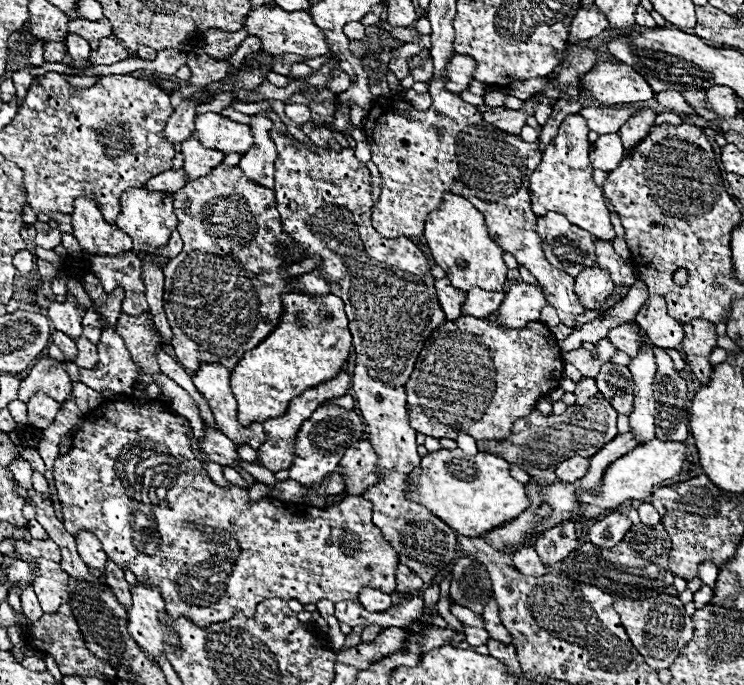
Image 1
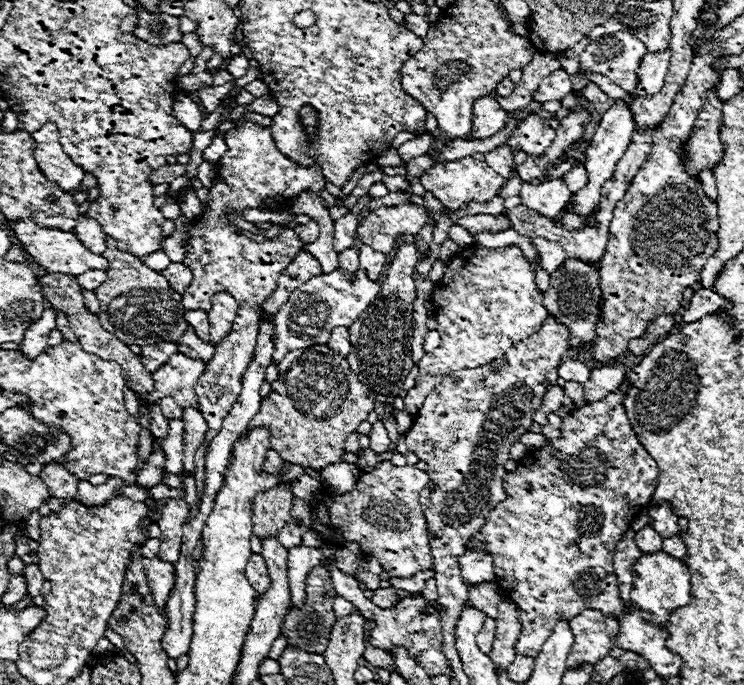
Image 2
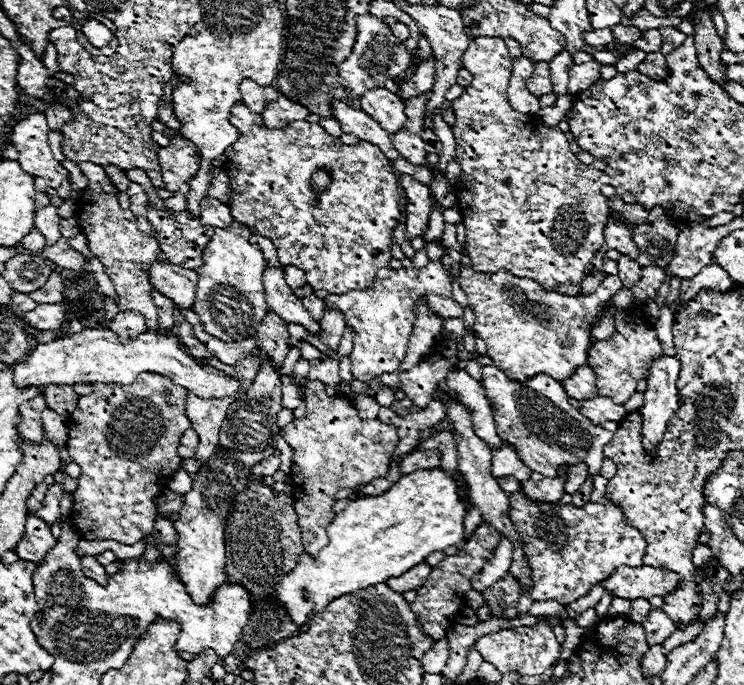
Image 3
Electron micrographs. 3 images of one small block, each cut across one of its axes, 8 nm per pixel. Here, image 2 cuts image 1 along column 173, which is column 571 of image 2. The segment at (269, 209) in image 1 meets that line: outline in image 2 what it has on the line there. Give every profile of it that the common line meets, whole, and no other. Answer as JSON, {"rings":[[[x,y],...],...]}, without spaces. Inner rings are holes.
{"rings":[[[568,258],[560,266],[560,270],[550,276],[550,290],[544,292],[544,306],[548,308],[548,312],[552,316],[556,316],[558,320],[564,320],[568,324],[568,328],[572,332],[570,346],[576,348],[578,352],[582,352],[586,342],[596,338],[594,330],[596,330],[598,312],[600,312],[600,300],[602,300],[602,292],[600,292],[598,282],[600,282],[598,266],[586,264],[582,260]]]}

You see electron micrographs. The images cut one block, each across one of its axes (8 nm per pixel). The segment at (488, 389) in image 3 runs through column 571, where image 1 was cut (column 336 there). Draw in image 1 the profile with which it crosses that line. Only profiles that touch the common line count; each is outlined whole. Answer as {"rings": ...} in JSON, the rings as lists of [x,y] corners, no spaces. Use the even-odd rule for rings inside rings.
{"rings":[[[332,400],[322,402],[308,420],[304,420],[298,438],[296,438],[296,462],[290,466],[290,478],[298,480],[300,484],[314,486],[320,484],[326,476],[330,476],[346,448],[350,448],[354,442],[366,440],[366,422],[360,414],[360,410],[344,410]]]}

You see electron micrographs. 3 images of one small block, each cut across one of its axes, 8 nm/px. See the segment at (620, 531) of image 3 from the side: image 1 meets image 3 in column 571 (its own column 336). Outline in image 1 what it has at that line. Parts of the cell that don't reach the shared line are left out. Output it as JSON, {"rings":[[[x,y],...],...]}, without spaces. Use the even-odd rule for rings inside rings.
{"rings":[[[126,400],[126,402],[112,402],[112,406],[104,406],[104,408],[98,408],[100,412],[96,412],[96,414],[90,414],[90,418],[94,418],[94,420],[86,420],[82,426],[80,426],[80,430],[74,434],[74,448],[78,448],[78,454],[90,454],[90,456],[58,456],[56,458],[56,464],[54,464],[54,484],[56,484],[56,490],[58,490],[58,496],[60,496],[60,502],[62,502],[62,512],[64,512],[64,526],[66,526],[66,530],[72,534],[72,536],[78,536],[78,532],[90,532],[90,534],[94,534],[100,542],[102,542],[102,548],[104,548],[104,552],[108,554],[108,558],[110,560],[114,560],[122,570],[130,570],[130,572],[134,572],[136,574],[136,578],[138,580],[144,580],[144,578],[148,578],[148,584],[150,586],[154,586],[154,588],[158,588],[160,590],[160,594],[164,596],[164,602],[166,602],[166,610],[168,610],[168,614],[174,618],[174,620],[178,620],[178,618],[188,618],[190,622],[194,622],[194,624],[198,624],[198,626],[202,626],[202,628],[208,628],[208,626],[212,626],[212,624],[216,624],[216,622],[226,622],[226,620],[230,620],[234,614],[238,614],[240,610],[246,614],[246,616],[254,616],[254,612],[256,612],[256,606],[262,602],[262,600],[268,600],[268,598],[282,598],[282,600],[290,600],[290,598],[296,598],[300,604],[316,604],[318,600],[322,600],[322,598],[328,598],[328,600],[332,600],[332,602],[342,602],[342,600],[356,600],[358,598],[358,594],[360,594],[360,590],[364,590],[364,588],[374,588],[374,590],[382,590],[382,592],[386,592],[386,594],[392,594],[394,592],[394,588],[396,588],[396,576],[394,576],[394,572],[396,572],[396,568],[398,568],[398,556],[396,556],[396,552],[390,548],[390,544],[388,544],[388,540],[382,536],[382,532],[380,532],[380,528],[376,528],[374,524],[372,524],[372,504],[370,504],[370,500],[364,500],[362,496],[346,496],[342,502],[338,502],[338,504],[334,504],[334,506],[326,506],[326,508],[314,508],[314,506],[308,506],[308,504],[286,504],[286,502],[280,502],[280,500],[276,500],[276,498],[262,498],[262,500],[251,502],[248,496],[248,490],[242,490],[242,488],[238,488],[238,486],[230,486],[228,490],[224,490],[224,488],[220,488],[220,486],[216,486],[214,482],[212,482],[212,478],[208,476],[208,472],[202,468],[202,462],[200,460],[196,460],[194,458],[194,454],[192,454],[192,448],[190,448],[190,438],[186,436],[186,428],[184,428],[184,418],[182,416],[176,416],[172,410],[170,410],[170,406],[166,404],[166,402],[158,402],[158,400],[152,400],[152,402],[142,402],[142,400]],[[106,414],[110,414],[110,420],[96,420],[98,416],[100,418],[104,418]],[[156,454],[166,454],[166,456],[170,456],[170,470],[160,470],[160,466],[164,464],[164,458],[160,458],[160,456],[156,456]],[[152,456],[156,456],[156,458],[152,458]],[[148,458],[152,458],[152,468],[156,468],[156,470],[136,470],[138,466],[140,468],[144,468],[144,462],[148,460]],[[166,478],[166,486],[162,486],[162,480]],[[150,480],[150,482],[148,482]],[[144,482],[148,482],[150,486],[146,486]],[[140,514],[142,514],[142,526],[138,528],[138,520],[140,520]]]}

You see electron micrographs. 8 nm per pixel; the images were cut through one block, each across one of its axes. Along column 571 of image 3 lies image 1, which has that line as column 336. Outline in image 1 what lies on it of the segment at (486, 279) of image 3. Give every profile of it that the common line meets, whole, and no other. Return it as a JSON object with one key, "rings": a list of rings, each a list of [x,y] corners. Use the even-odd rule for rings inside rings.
{"rings":[[[286,292],[282,294],[282,304],[284,314],[274,332],[254,350],[246,352],[230,374],[230,386],[238,400],[238,420],[244,426],[284,416],[292,398],[338,376],[350,356],[352,336],[344,302],[338,296]]]}

